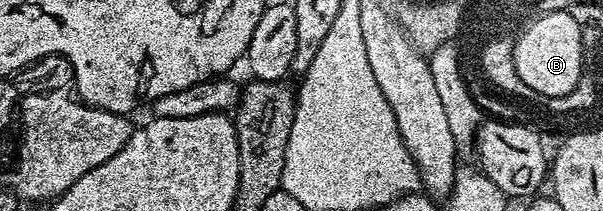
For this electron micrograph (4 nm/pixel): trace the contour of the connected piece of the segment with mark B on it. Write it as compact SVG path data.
M547 16L539 20L534 28L522 28L518 41L512 44L516 64L516 74L523 89L531 88L538 98L568 94L580 82L583 62L578 57L579 28L569 16Z

